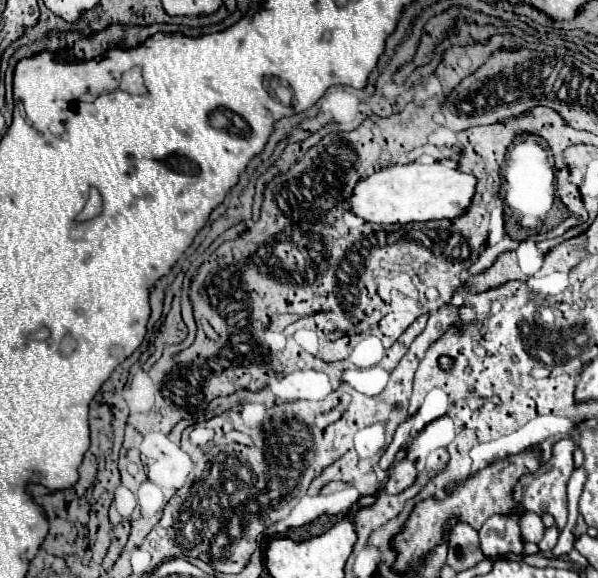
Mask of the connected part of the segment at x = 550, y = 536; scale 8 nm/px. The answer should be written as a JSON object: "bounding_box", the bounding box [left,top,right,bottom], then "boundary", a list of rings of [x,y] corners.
{"bounding_box":[538,525,560,553],"boundary":[[[556,525],[548,527],[548,529],[544,531],[544,537],[542,537],[542,541],[538,543],[540,551],[542,551],[542,553],[548,553],[548,551],[552,551],[552,547],[558,543],[558,537],[560,537],[560,529],[558,529]]]}

